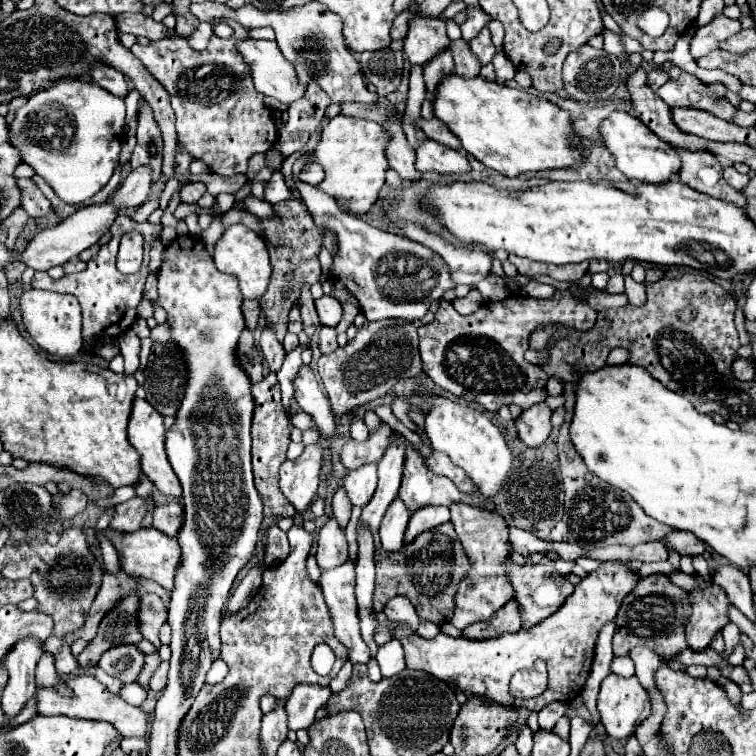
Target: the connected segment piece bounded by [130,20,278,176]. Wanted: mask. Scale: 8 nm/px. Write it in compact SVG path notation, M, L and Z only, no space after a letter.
M222 20L222 24L232 26L234 34L226 40L212 34L208 48L202 52L182 46L180 38L164 38L148 46L134 44L130 50L170 94L178 134L176 152L184 148L212 172L234 176L246 174L248 160L258 152L268 152L278 132L272 112L264 106L264 94L256 92L252 72L240 52L236 52L236 40L250 38L248 30L234 20Z

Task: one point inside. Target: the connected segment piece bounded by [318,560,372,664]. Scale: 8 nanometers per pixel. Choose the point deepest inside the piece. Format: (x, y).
(338, 585)

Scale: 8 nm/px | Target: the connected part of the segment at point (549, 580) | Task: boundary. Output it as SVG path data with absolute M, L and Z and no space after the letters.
M508 564L510 566L510 580L512 586L516 590L516 600L522 608L522 626L530 628L538 622L542 622L544 618L548 618L550 614L554 614L564 602L566 598L574 592L574 584L570 584L564 574L560 574L552 564L526 564L526 566L518 566L518 564Z

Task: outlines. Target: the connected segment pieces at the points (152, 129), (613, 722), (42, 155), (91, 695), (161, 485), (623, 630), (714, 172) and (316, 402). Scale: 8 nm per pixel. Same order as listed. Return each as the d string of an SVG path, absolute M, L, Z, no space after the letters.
M140 100L136 138L138 138L138 144L132 152L130 164L132 168L148 164L152 168L152 180L158 182L162 174L162 134L146 100Z
M608 674L598 696L598 712L606 732L616 738L628 738L652 712L650 696L644 686L632 678Z
M66 78L56 82L52 88L36 92L28 98L26 106L22 106L16 112L14 122L10 124L10 142L22 152L22 160L30 164L36 174L46 178L54 192L68 204L78 204L94 196L98 190L106 186L106 182L112 178L120 146L122 146L122 130L124 130L124 116L126 106L124 100L110 94L108 90L92 84L92 82L80 82L76 78Z
M84 674L84 676L68 678L68 686L74 690L74 694L76 694L74 698L62 698L58 692L46 690L46 688L36 690L38 712L44 716L70 716L70 718L80 718L80 720L104 720L104 722L110 722L112 726L116 726L122 736L138 736L138 738L148 736L148 716L140 708L124 702L120 696L110 694L106 690L106 686L100 684L94 676Z
M136 398L134 406L132 406L130 424L128 424L128 440L142 454L142 472L150 478L150 482L164 496L180 498L180 482L176 480L176 474L172 472L172 466L168 464L166 450L164 450L164 434L166 434L166 428L164 428L164 418L160 416L160 412L156 412L146 400Z
M650 574L638 580L616 616L616 634L612 642L614 656L626 656L638 644L652 648L658 656L676 656L680 650L688 648L684 640L684 624L690 612L692 606L688 602L688 592L674 586L666 574Z
M676 148L676 152L682 160L682 168L678 174L680 182L684 182L686 186L690 186L702 194L708 194L712 198L730 200L740 208L746 206L746 198L742 196L742 192L728 186L726 180L722 178L722 166L718 164L716 156L712 156L706 150L688 152L688 150Z
M310 366L300 368L300 374L294 380L294 390L296 390L294 394L296 402L300 404L302 410L306 410L314 418L322 436L326 436L328 440L334 440L336 424L330 414L330 404Z

